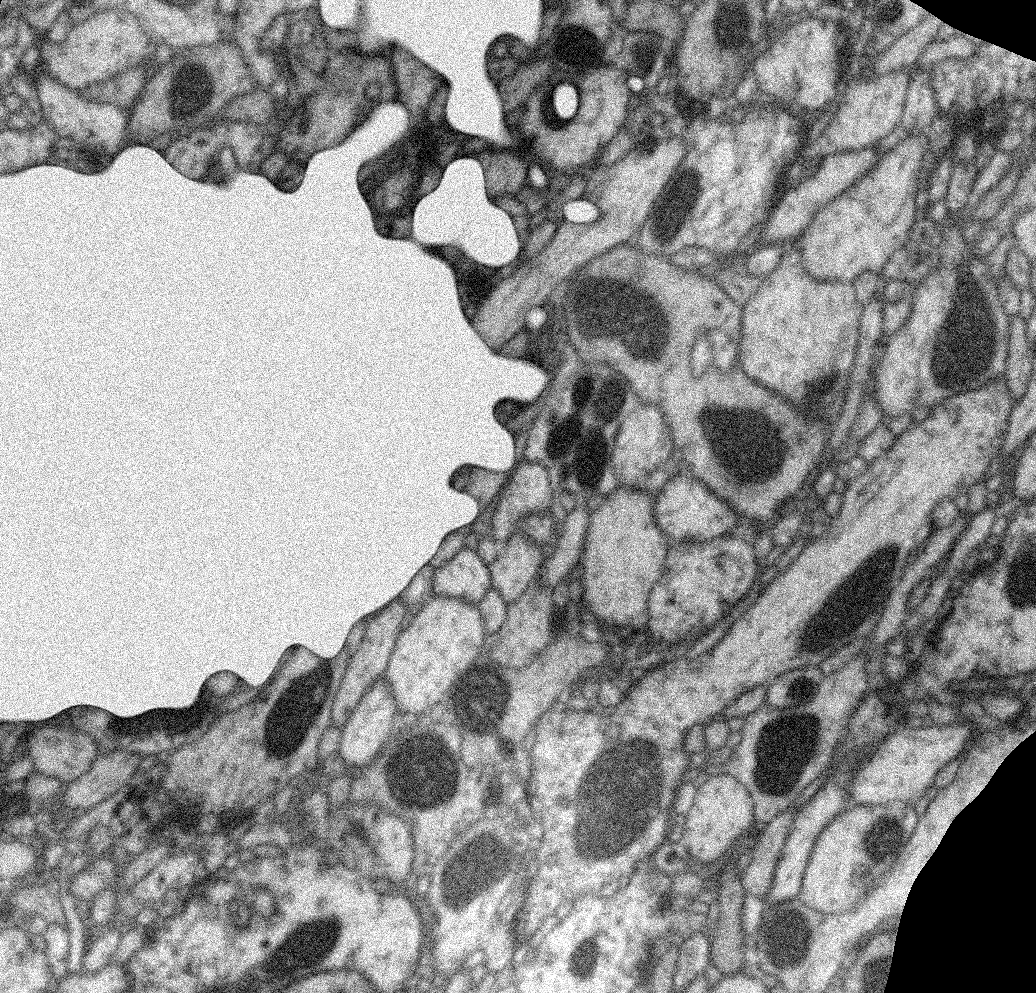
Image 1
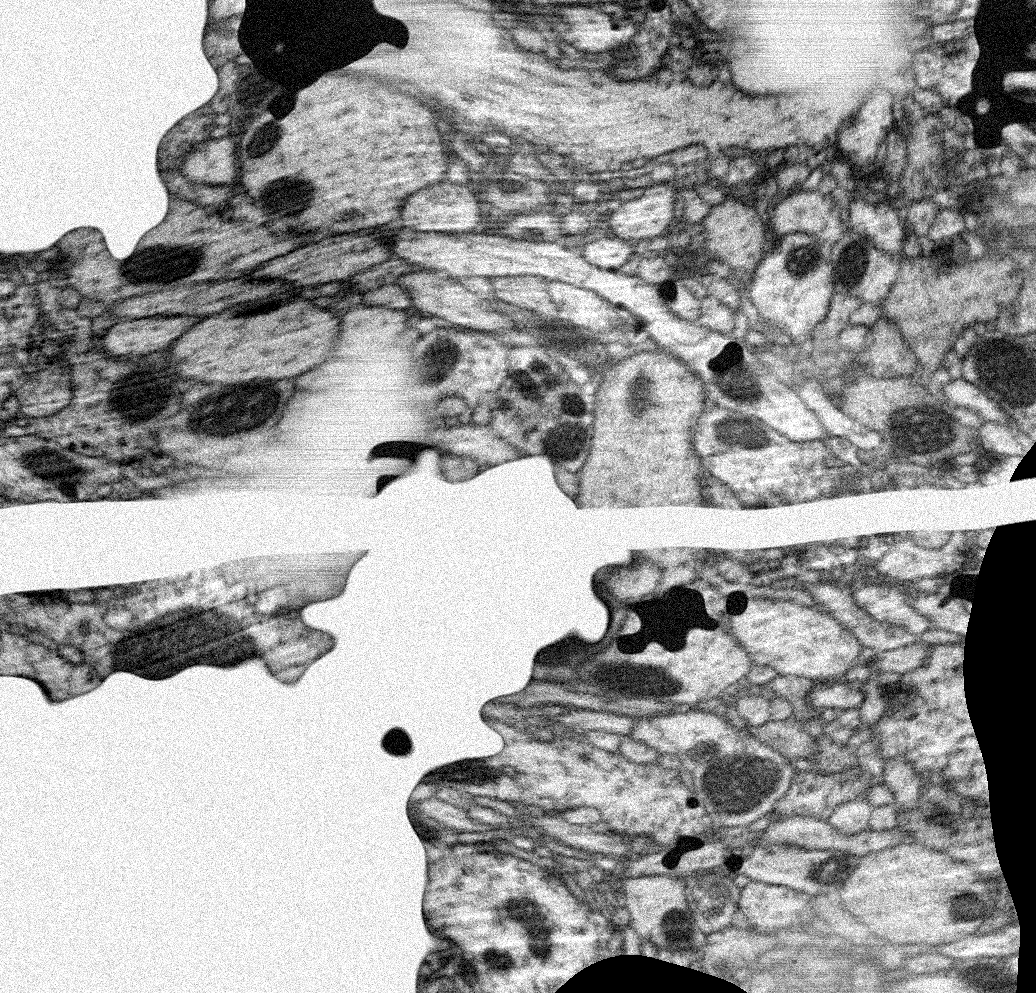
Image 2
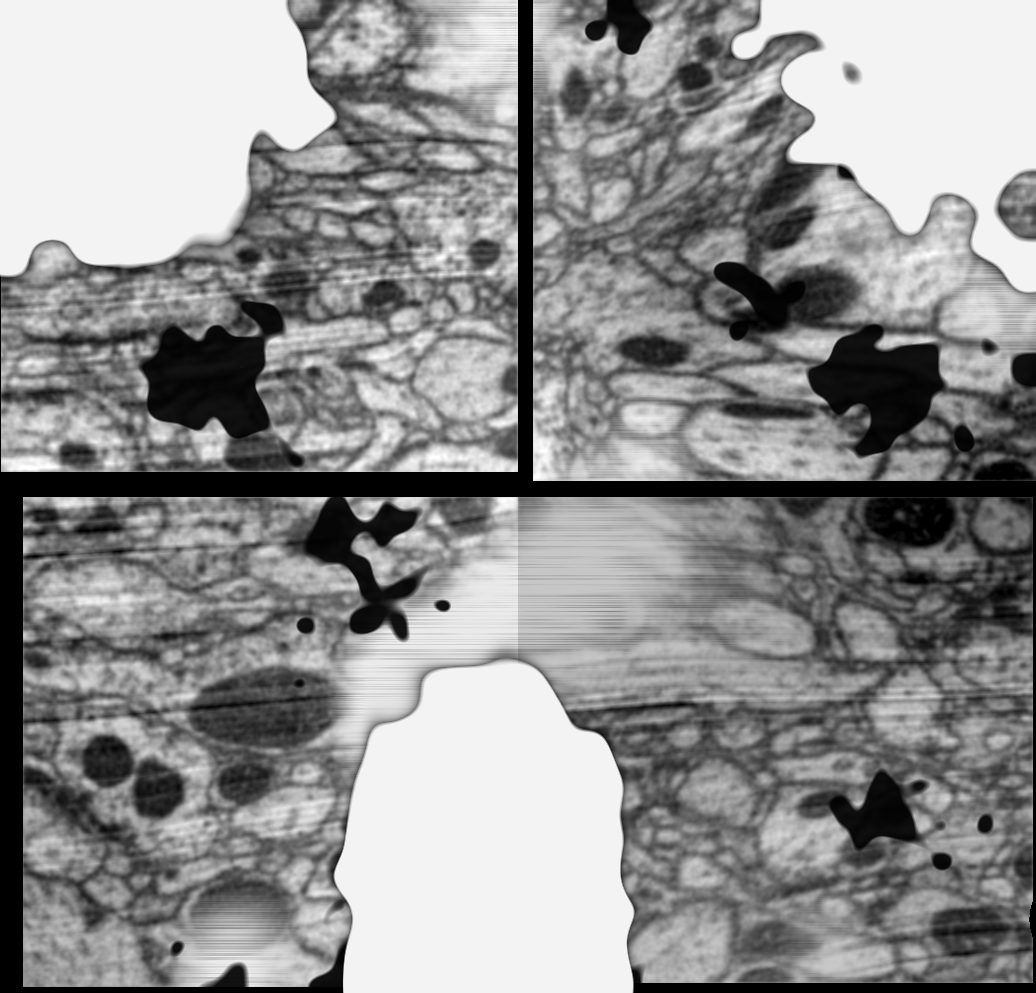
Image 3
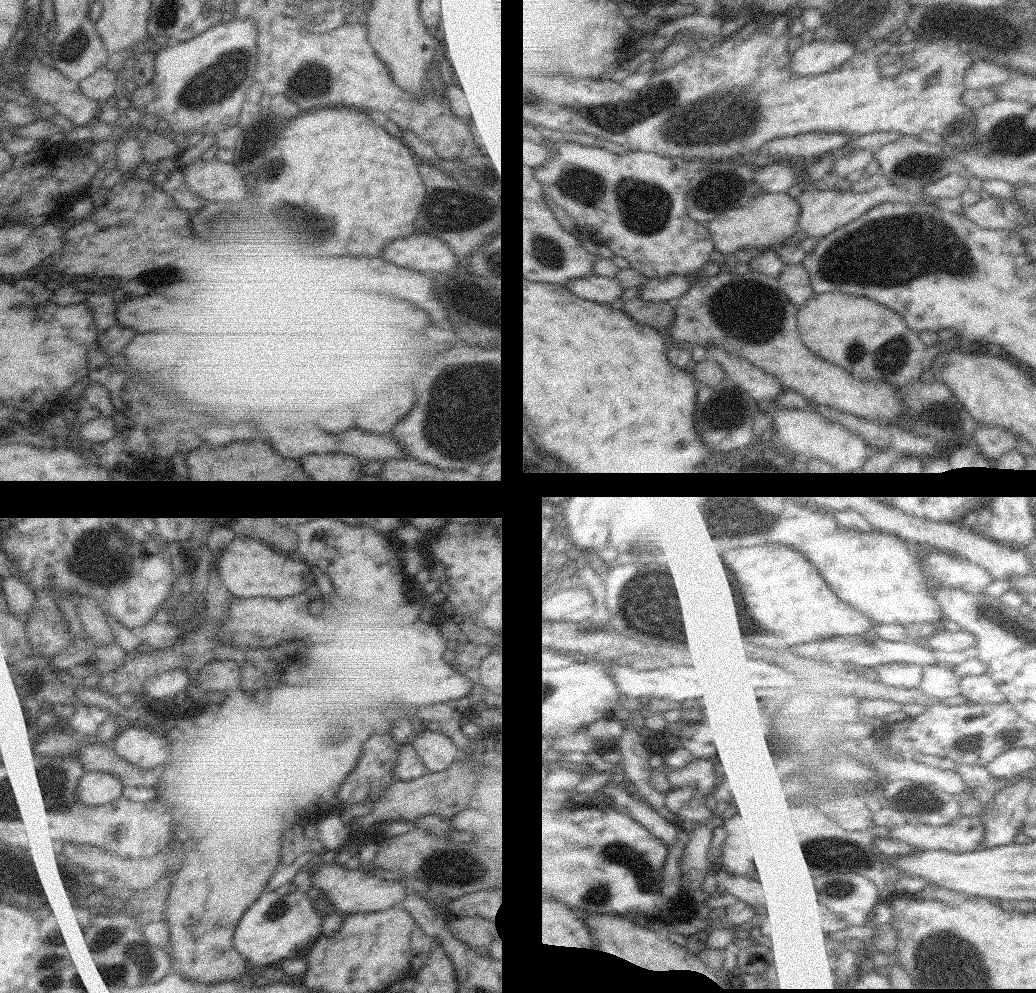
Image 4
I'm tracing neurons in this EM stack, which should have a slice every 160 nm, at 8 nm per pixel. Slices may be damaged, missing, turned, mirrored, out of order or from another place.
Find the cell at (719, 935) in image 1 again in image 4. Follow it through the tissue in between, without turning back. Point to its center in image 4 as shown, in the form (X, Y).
(644, 312)

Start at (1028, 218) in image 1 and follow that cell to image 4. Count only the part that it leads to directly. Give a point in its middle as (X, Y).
(1013, 763)

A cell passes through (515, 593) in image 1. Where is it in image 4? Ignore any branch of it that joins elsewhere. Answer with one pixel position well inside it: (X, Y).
(380, 415)

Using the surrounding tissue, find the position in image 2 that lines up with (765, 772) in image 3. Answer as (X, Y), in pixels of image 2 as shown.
(753, 213)

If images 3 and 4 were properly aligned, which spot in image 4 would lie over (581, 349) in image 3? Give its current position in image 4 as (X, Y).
(121, 282)

